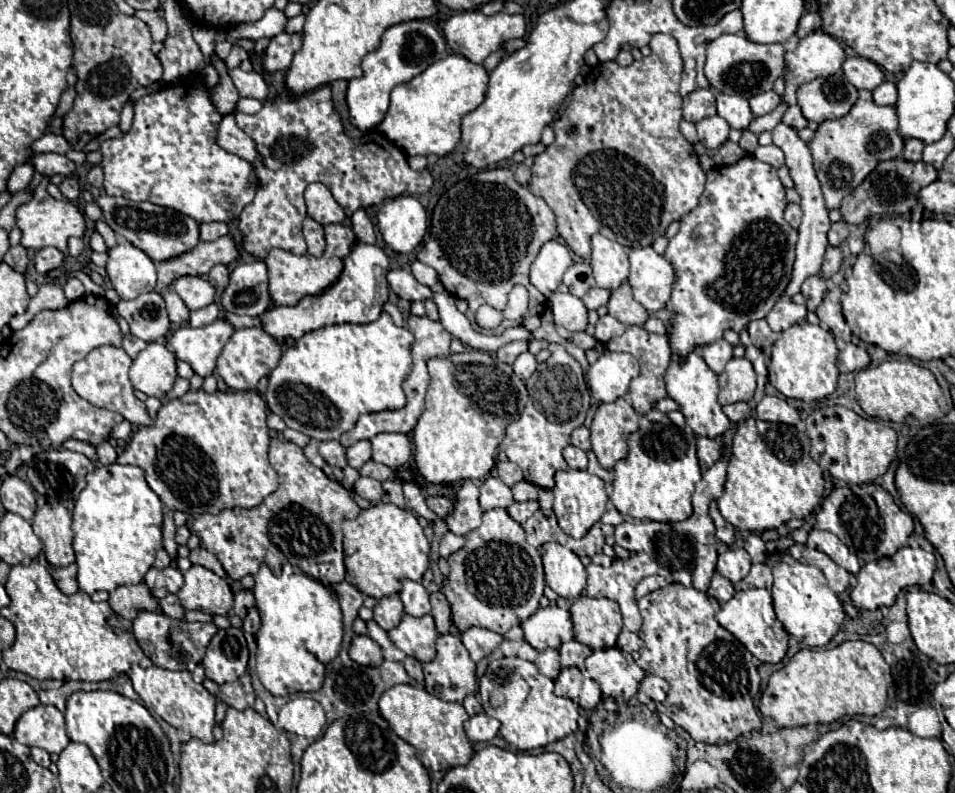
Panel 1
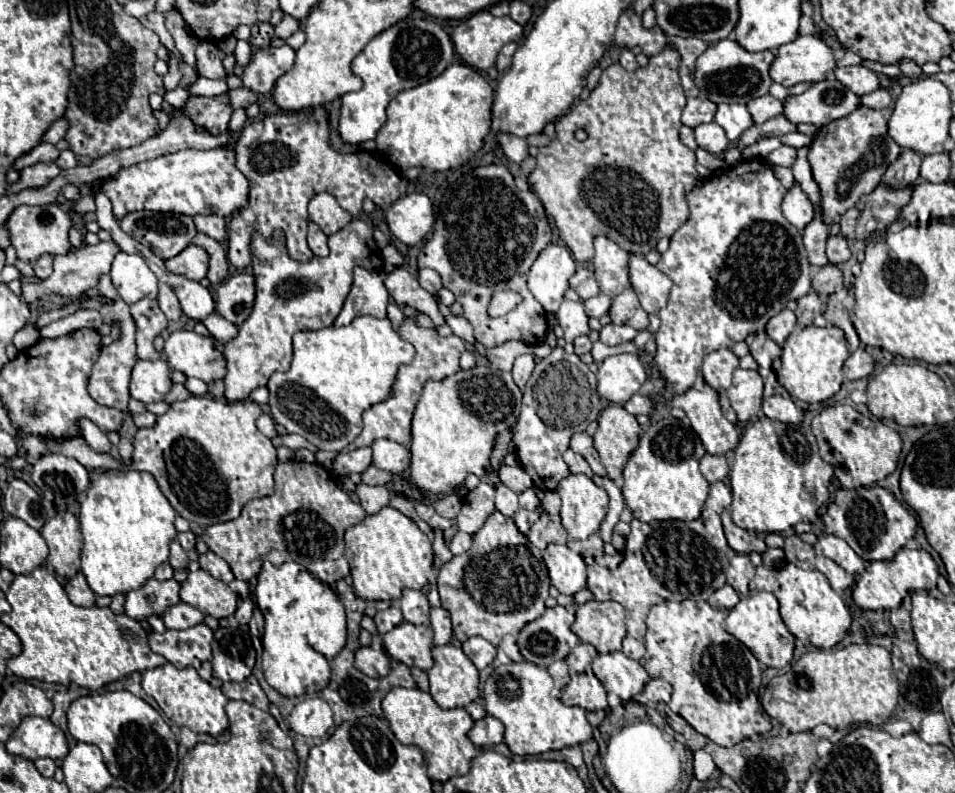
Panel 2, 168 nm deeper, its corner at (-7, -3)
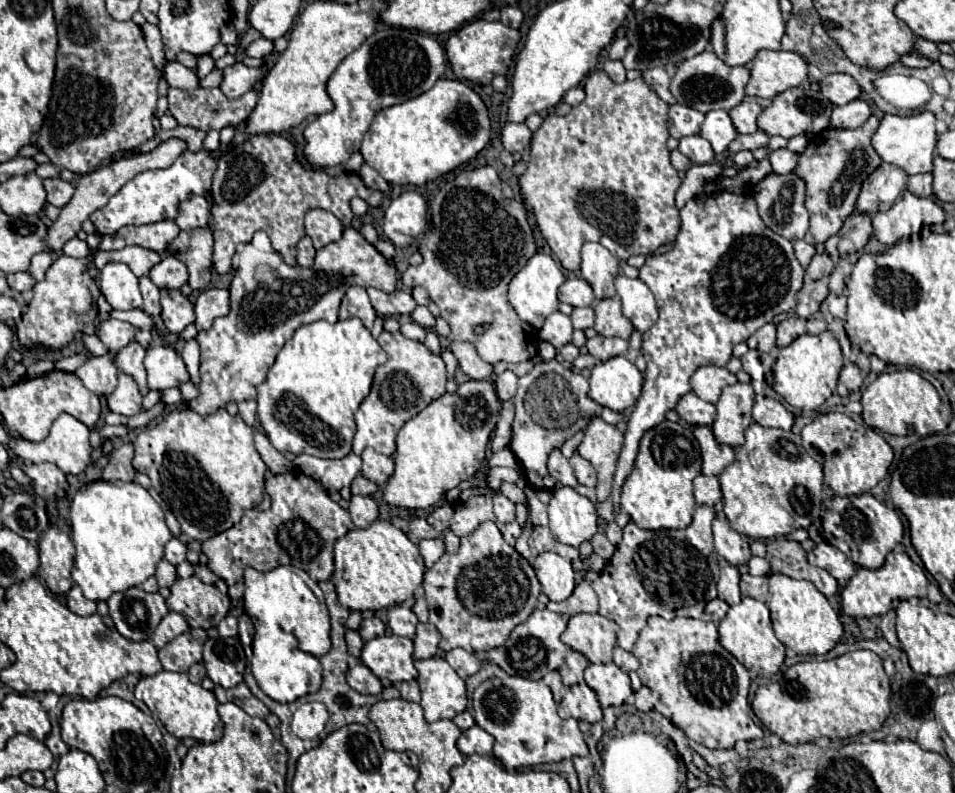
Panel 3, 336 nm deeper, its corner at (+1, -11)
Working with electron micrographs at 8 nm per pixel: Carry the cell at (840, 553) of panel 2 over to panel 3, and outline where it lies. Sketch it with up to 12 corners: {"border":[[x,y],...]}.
{"border":[[823,542],[807,554],[811,565],[827,570],[845,588],[857,566]]}

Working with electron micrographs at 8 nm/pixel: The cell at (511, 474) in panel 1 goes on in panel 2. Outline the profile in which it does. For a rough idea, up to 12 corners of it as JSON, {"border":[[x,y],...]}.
{"border":[[501,466],[499,480],[521,494],[533,482],[521,466]]}

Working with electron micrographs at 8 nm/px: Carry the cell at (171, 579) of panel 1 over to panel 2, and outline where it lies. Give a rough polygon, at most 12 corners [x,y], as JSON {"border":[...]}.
{"border":[[149,578],[125,594],[137,622],[179,604],[179,582]]}

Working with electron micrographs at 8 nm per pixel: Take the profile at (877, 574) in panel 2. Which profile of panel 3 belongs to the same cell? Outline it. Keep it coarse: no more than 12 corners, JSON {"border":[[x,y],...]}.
{"border":[[905,552],[859,568],[841,592],[847,616],[883,616],[893,600],[927,594]]}

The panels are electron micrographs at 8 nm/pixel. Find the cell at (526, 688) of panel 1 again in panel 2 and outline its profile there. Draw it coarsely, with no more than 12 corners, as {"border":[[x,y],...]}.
{"border":[[531,662],[497,666],[487,714],[517,756],[593,738],[585,710],[561,702]]}

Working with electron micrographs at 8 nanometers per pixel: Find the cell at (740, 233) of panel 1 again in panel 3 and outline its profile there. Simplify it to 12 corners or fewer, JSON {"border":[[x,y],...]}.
{"border":[[751,190],[681,208],[639,278],[659,320],[613,478],[641,436],[797,306],[805,270]]}

